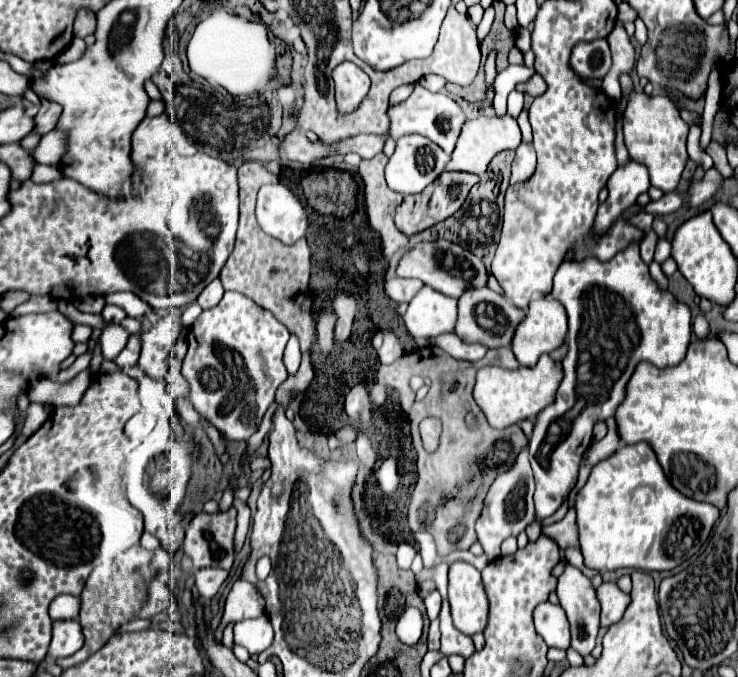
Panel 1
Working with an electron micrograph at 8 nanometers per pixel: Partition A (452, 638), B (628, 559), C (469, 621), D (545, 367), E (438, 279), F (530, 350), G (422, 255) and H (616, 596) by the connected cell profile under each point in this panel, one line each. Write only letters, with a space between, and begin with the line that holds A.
A
B
C
D
E G
F
H

